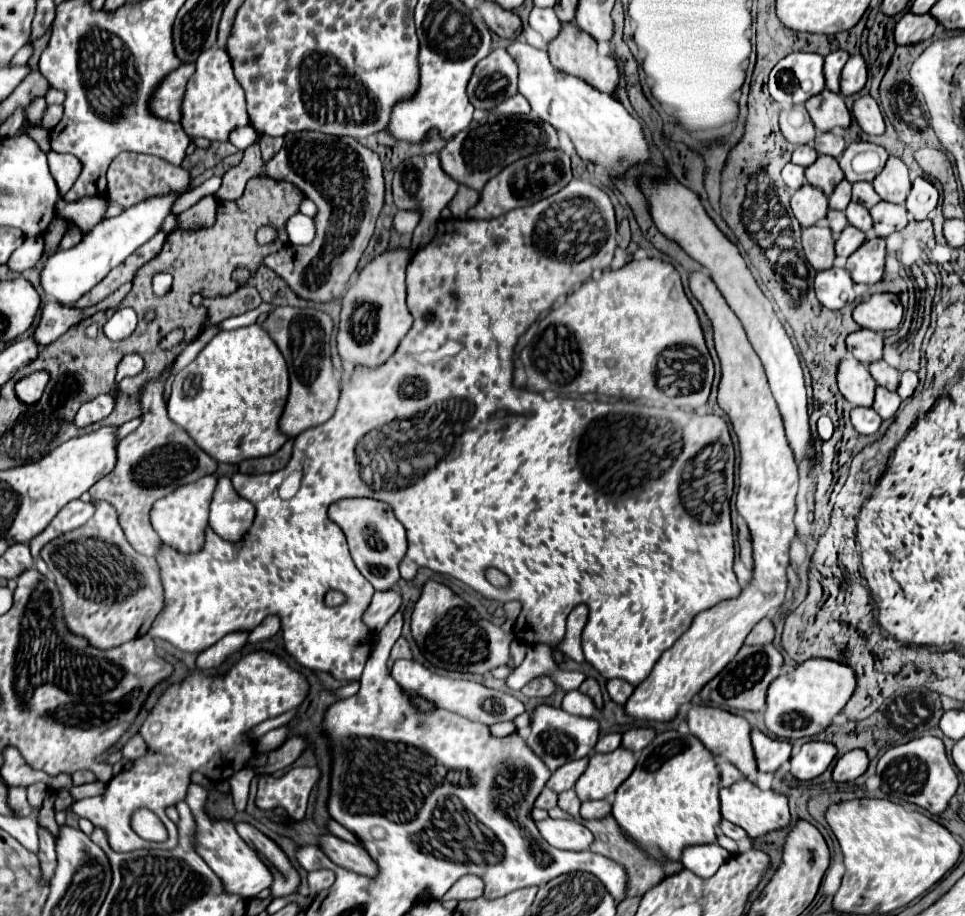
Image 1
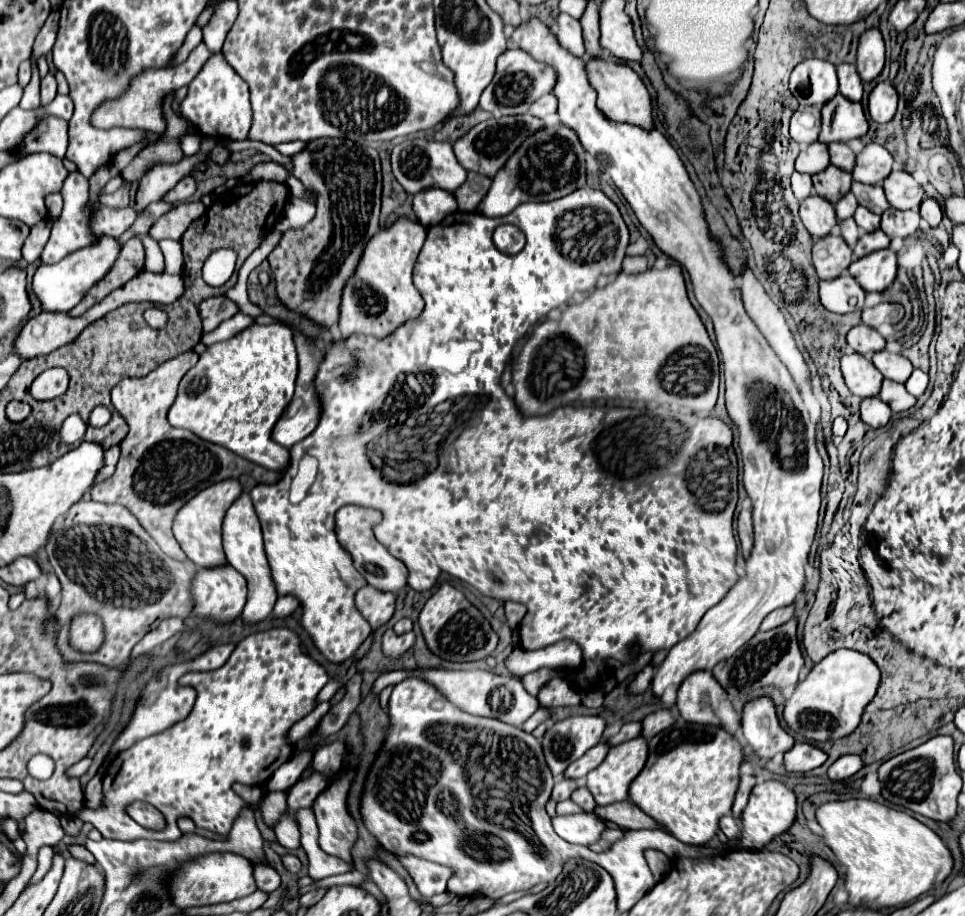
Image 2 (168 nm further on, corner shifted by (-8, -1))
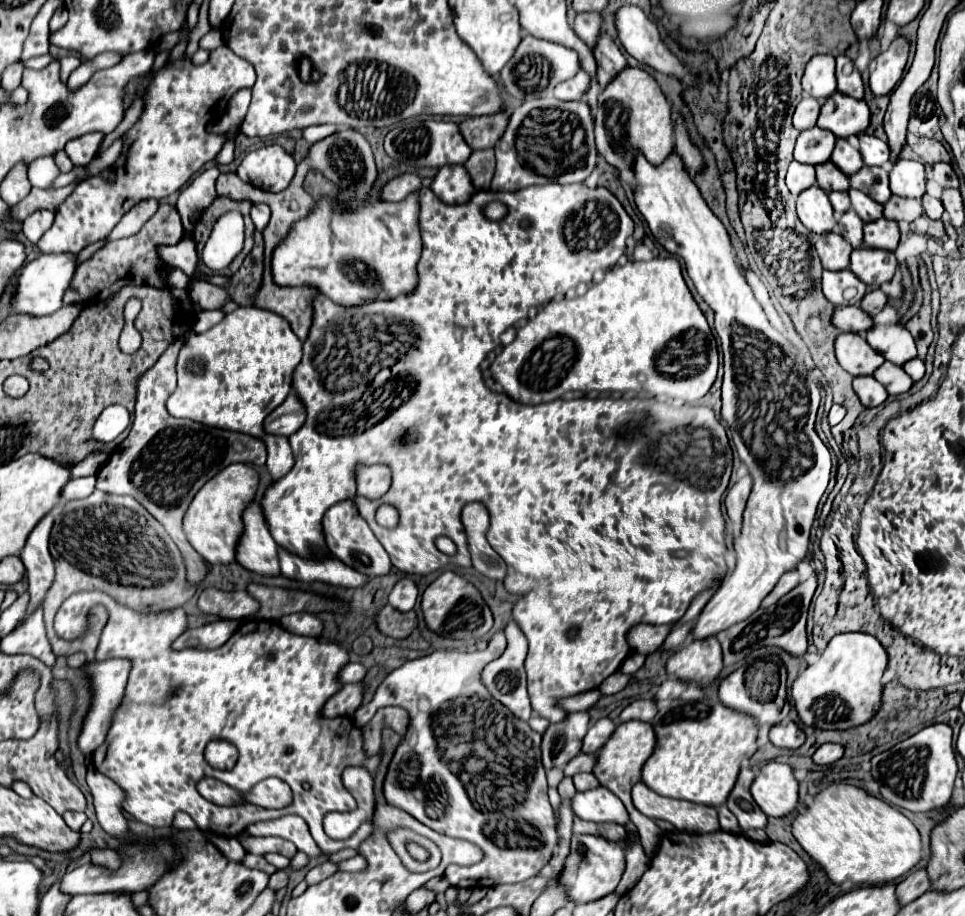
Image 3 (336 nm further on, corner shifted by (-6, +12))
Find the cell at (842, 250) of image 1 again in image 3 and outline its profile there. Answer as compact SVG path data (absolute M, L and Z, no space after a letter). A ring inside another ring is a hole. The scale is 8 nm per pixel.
M880 217L880 219L864 225L864 245L866 247L894 251L898 241L900 241L900 235L898 235L896 221Z

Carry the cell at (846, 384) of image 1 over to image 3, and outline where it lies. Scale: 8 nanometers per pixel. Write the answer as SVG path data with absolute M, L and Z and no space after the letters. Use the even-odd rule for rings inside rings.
M840 333L836 339L836 359L844 371L852 377L872 375L882 363L884 357L874 351L862 335L854 333Z

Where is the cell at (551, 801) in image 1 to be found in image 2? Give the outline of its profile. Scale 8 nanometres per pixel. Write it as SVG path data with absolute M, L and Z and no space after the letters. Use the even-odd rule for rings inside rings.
M562 778L562 780L558 780L556 786L554 786L554 792L552 792L552 800L562 802L562 800L570 798L570 794L572 794L578 786L580 786L578 780L570 780L570 778Z

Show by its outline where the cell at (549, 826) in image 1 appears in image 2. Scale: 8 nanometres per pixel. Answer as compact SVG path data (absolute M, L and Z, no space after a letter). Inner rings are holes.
M580 812L570 816L554 816L552 824L554 824L554 832L566 842L590 846L600 838L600 834L606 828L602 820L604 818L600 818L594 812Z

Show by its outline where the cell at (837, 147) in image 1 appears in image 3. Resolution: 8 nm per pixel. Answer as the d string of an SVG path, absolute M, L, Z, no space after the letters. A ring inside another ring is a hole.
M838 137L836 139L836 145L834 145L834 151L832 151L832 157L830 157L838 169L842 169L846 175L848 173L856 173L864 163L862 163L862 157L858 153L858 149L854 149L846 139Z

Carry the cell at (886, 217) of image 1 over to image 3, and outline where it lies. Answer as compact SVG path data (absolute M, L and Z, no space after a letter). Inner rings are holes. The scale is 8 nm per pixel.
M894 195L884 203L884 217L892 221L914 221L922 213L924 209L918 199L906 199Z

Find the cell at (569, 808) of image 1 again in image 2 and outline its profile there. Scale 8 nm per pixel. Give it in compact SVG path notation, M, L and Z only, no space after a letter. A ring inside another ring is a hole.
M580 786L578 790L574 790L572 800L586 812L592 812L596 808L596 802L594 802L594 798L592 798L592 794L590 794L590 790L586 786Z

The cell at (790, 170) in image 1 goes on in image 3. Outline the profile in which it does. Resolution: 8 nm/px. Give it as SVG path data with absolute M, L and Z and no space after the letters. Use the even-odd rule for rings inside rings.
M792 161L792 163L790 163L788 173L786 173L786 185L788 185L790 193L798 195L800 191L812 187L814 183L816 183L814 167L802 165L802 163L798 163L798 161Z

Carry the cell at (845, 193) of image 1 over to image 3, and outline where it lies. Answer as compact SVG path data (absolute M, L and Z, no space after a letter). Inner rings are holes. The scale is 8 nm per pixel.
M832 191L832 193L828 193L828 197L830 197L830 203L832 203L838 217L850 209L848 191Z

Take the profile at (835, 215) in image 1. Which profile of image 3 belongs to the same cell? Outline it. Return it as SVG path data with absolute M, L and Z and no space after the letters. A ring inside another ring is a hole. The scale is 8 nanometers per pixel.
M850 209L840 217L836 231L856 249L856 247L862 247L862 227L864 227L864 221Z

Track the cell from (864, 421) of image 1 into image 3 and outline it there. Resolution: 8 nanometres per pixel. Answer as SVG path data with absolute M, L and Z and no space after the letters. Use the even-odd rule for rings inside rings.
M856 377L854 391L864 407L880 407L888 399L886 389L874 377Z

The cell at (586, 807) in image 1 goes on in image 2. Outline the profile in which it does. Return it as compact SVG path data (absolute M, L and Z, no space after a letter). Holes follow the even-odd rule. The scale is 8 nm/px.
M630 800L624 802L614 802L610 806L598 806L594 810L598 816L608 818L610 822L618 824L620 828L650 828L650 830L660 830L660 826L656 826L656 822L652 822L652 818L648 818L648 814L644 814L636 804L632 804Z

